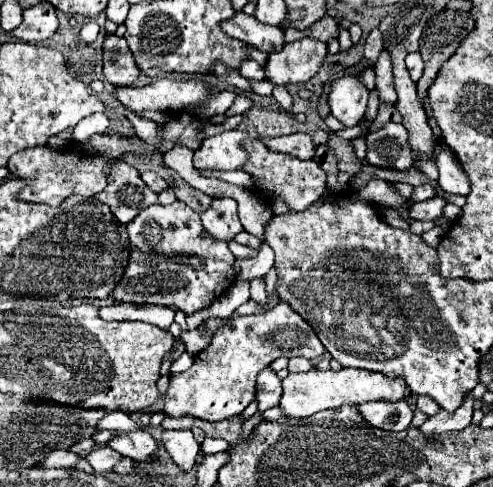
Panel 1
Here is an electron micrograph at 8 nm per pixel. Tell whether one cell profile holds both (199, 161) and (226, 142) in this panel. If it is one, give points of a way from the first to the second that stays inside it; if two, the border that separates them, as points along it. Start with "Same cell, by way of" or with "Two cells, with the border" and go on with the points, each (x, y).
Same cell, by way of (212, 156)

